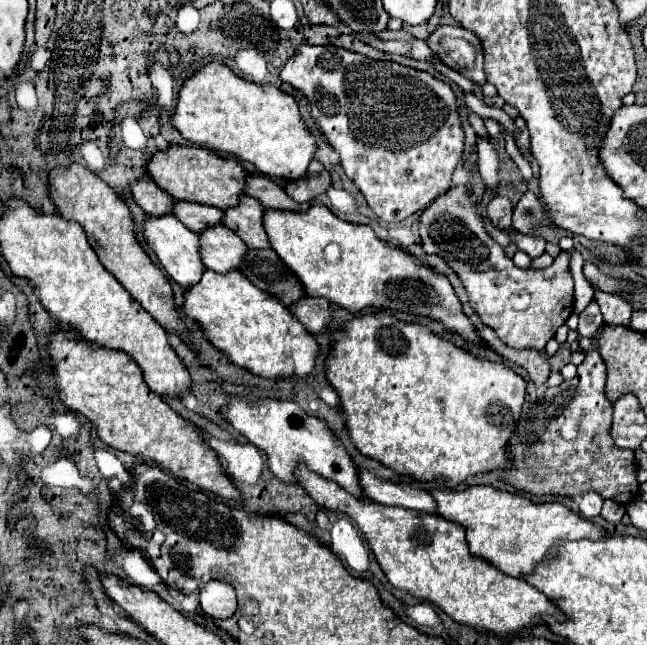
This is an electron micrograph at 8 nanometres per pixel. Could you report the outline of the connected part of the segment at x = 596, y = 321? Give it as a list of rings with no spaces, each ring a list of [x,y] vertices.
[[[592,303],[592,305],[588,305],[588,309],[584,309],[584,313],[580,315],[578,333],[580,333],[582,337],[594,339],[594,335],[596,335],[596,331],[600,329],[602,323],[604,323],[604,319],[602,319],[600,307],[598,307],[598,303]]]

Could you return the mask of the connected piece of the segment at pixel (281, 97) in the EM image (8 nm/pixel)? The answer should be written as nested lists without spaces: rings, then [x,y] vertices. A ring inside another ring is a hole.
[[[218,61],[196,69],[196,73],[182,83],[176,109],[172,111],[172,125],[180,131],[184,139],[188,139],[194,145],[236,155],[244,161],[254,163],[260,173],[268,177],[282,177],[286,181],[306,177],[308,165],[314,159],[314,151],[316,151],[316,141],[306,129],[292,95],[284,93],[280,87],[274,85],[256,85],[244,81],[238,75],[234,75],[232,69],[228,69]]]

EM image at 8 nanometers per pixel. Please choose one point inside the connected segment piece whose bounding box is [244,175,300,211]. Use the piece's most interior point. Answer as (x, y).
(272, 196)

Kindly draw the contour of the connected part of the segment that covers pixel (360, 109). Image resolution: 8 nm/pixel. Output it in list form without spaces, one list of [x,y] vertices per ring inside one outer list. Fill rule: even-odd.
[[[302,43],[282,67],[280,79],[290,83],[308,99],[310,113],[326,141],[338,151],[344,173],[364,193],[370,209],[382,221],[404,221],[454,187],[452,173],[462,161],[464,131],[460,127],[458,105],[452,89],[430,73],[390,61],[374,61],[366,55],[334,45]]]

